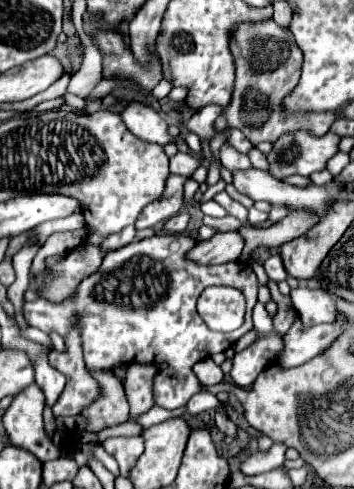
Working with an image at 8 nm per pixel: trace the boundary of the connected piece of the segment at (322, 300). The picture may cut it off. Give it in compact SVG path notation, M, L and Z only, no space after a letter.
M296 287L290 291L291 301L304 325L330 323L336 317L336 305L327 291Z

